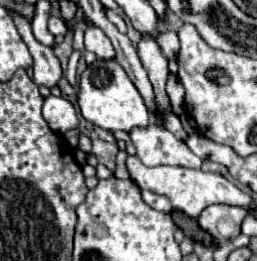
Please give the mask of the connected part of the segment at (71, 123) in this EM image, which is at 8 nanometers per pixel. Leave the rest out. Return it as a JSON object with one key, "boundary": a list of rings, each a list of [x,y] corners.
{"boundary":[[[48,95],[44,99],[44,107],[42,107],[42,115],[48,121],[50,129],[54,133],[66,133],[72,127],[78,127],[78,115],[76,109],[70,101],[66,101],[64,97],[54,97]]]}

